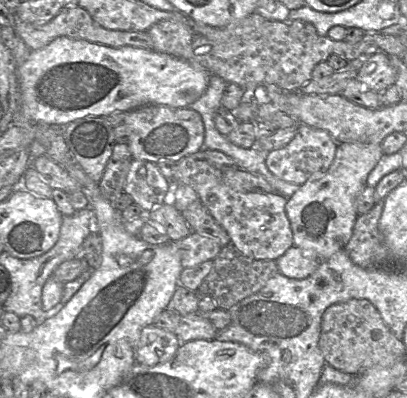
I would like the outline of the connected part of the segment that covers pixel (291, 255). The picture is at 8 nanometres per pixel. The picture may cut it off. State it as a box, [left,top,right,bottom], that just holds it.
[276,245,321,279]

